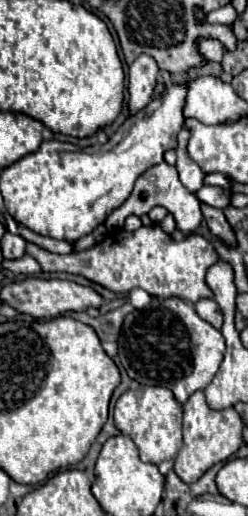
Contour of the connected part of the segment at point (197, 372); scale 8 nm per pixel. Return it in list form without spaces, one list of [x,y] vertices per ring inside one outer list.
[[[178,297],[152,299],[148,309],[126,315],[118,339],[118,359],[128,377],[140,385],[160,385],[184,403],[194,391],[206,389],[224,357],[224,337],[200,319],[196,309]]]

